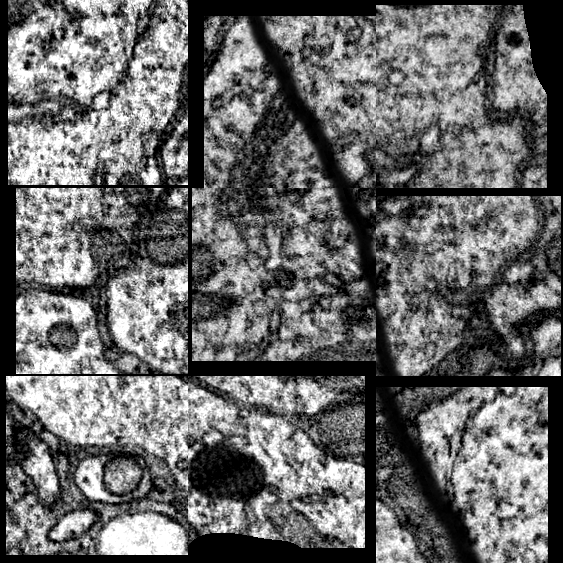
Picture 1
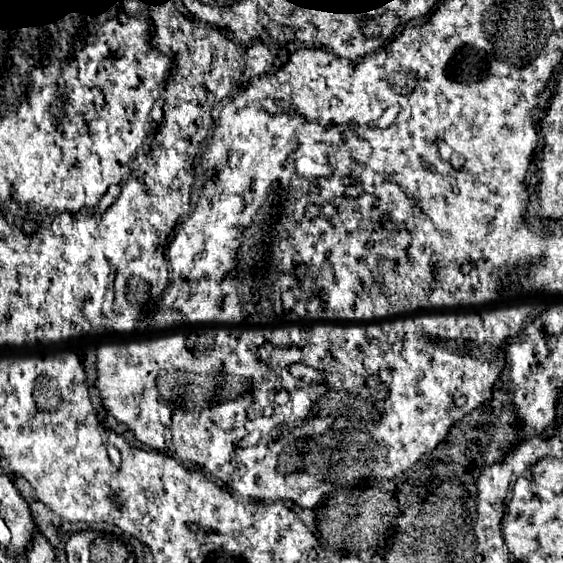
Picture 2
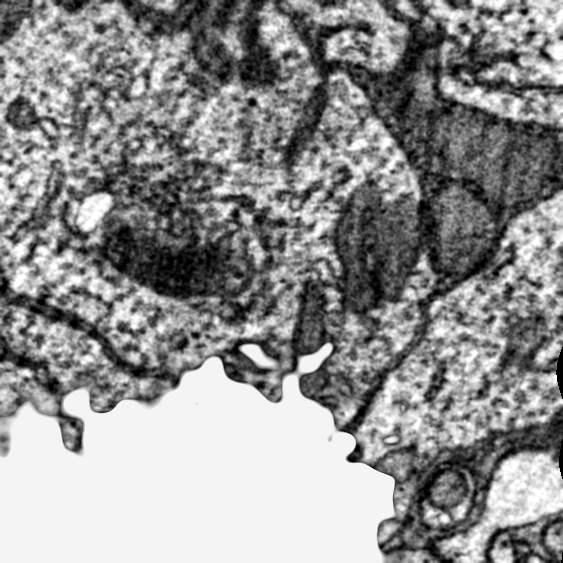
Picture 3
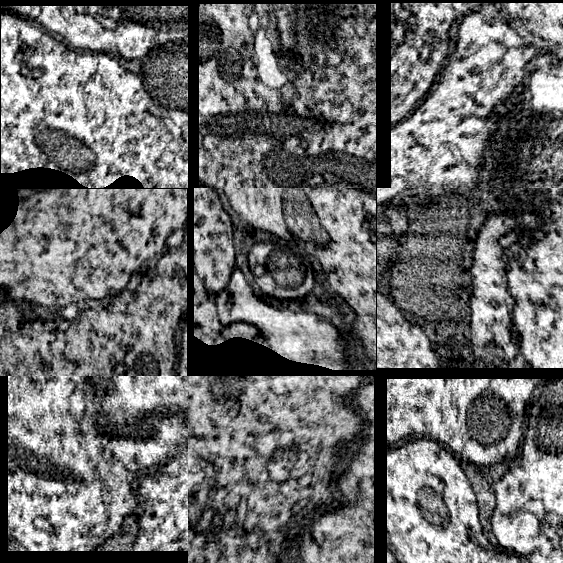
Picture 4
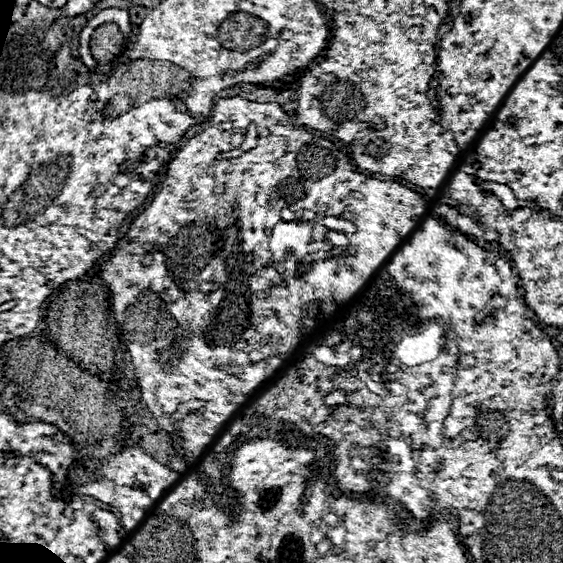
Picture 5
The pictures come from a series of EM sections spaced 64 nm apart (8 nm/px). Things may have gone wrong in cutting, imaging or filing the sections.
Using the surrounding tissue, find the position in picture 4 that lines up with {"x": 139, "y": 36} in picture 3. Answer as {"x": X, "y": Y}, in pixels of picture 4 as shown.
{"x": 332, "y": 463}

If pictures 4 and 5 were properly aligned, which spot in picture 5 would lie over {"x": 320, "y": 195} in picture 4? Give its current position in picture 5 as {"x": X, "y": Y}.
{"x": 166, "y": 109}

